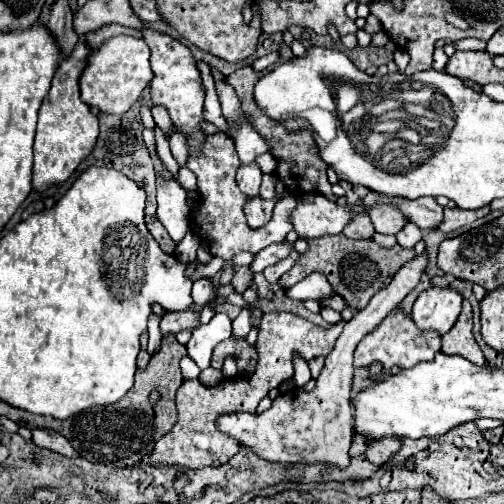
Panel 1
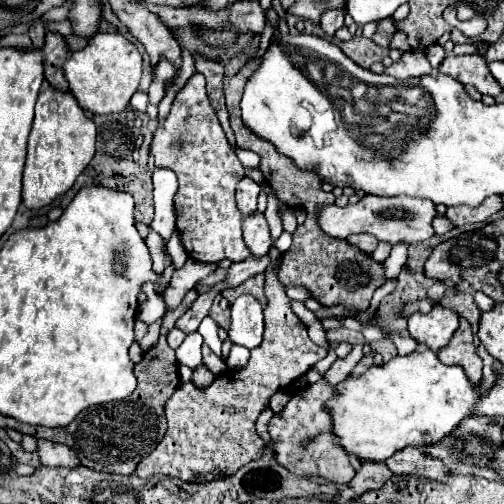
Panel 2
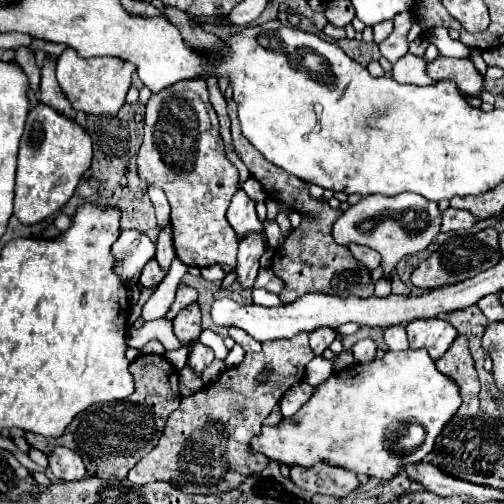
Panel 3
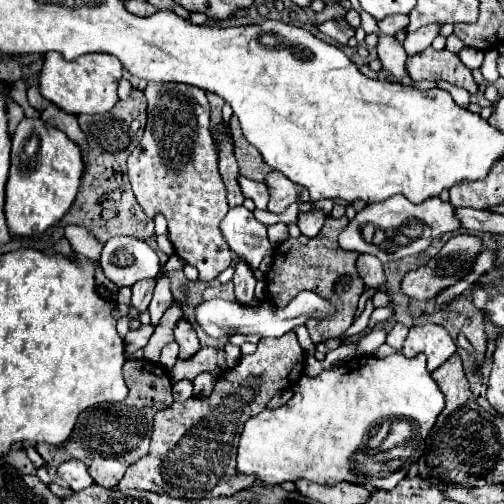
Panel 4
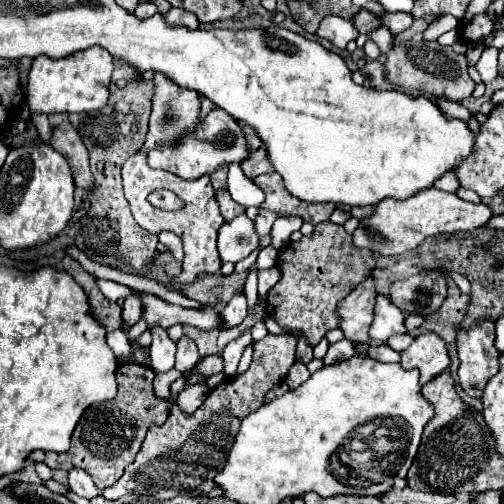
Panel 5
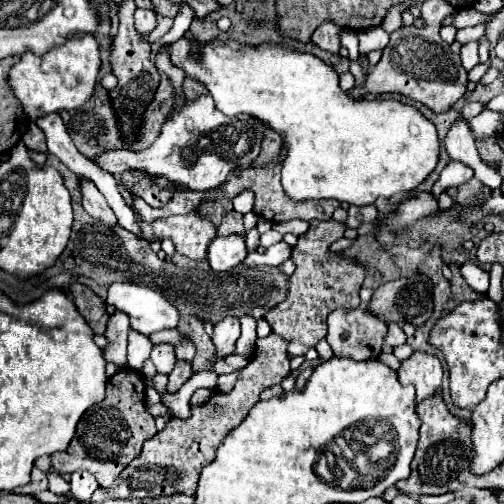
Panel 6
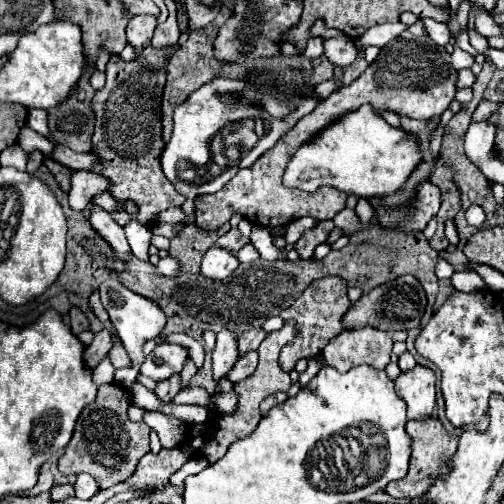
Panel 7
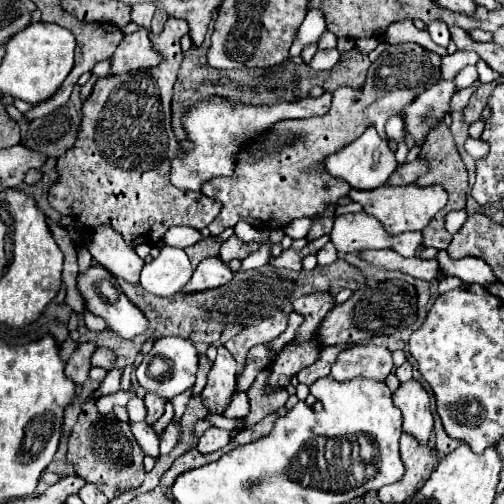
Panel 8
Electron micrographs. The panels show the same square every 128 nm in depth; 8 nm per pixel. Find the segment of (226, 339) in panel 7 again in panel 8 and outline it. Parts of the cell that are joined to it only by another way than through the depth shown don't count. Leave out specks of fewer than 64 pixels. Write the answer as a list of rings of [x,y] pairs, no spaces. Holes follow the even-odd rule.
[[[220,346],[218,358],[214,360],[214,366],[208,374],[208,384],[200,394],[208,414],[224,414],[232,394],[236,392],[238,372],[240,368],[232,358],[232,354],[224,346]]]

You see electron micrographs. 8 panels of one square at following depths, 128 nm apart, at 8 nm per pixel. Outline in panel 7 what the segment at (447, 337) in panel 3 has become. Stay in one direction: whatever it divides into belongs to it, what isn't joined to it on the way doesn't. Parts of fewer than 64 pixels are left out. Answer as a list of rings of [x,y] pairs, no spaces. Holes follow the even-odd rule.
[[[424,366],[396,378],[396,394],[406,402],[408,420],[426,420],[436,408],[436,376]]]

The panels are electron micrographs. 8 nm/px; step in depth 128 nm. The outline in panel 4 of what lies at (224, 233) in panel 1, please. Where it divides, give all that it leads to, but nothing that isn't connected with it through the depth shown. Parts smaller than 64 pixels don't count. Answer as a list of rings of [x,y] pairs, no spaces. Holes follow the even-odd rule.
[[[148,82],[144,90],[148,98],[148,124],[136,150],[128,156],[128,180],[138,204],[144,208],[148,218],[162,214],[168,222],[168,236],[174,244],[176,254],[198,270],[199,279],[212,282],[232,262],[232,252],[220,234],[220,220],[228,212],[226,186],[218,172],[218,156],[214,150],[210,126],[210,106],[206,94],[200,88],[186,84],[156,84]]]

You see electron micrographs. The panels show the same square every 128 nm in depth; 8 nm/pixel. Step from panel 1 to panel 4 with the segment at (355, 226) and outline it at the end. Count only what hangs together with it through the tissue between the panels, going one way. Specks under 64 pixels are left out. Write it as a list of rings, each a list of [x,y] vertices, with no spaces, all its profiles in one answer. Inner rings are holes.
[[[360,254],[360,258],[358,258],[358,274],[364,280],[366,290],[380,290],[382,284],[386,282],[382,262],[376,256],[370,256],[370,254]]]

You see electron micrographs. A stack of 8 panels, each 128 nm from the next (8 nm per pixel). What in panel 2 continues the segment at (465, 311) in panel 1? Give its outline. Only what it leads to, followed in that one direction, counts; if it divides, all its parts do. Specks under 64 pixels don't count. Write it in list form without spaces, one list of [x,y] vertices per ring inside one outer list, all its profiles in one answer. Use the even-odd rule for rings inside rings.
[[[460,318],[458,330],[454,332],[450,344],[438,352],[438,358],[448,366],[464,368],[464,374],[468,374],[468,380],[472,380],[472,384],[480,384],[482,360],[474,350],[472,330],[464,318]]]

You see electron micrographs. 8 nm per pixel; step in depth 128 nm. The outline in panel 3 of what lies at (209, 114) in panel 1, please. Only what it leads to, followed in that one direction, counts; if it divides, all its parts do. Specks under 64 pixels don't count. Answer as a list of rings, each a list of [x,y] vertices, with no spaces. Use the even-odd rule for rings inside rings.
[[[252,177],[248,178],[248,180],[242,184],[242,189],[255,202],[264,201],[267,197],[266,190],[257,180],[254,180]]]

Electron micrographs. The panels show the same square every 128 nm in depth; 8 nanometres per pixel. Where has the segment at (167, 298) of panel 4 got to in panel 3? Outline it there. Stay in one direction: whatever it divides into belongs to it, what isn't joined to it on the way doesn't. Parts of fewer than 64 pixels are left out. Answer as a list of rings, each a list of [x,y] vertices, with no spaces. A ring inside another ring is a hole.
[[[166,226],[160,230],[158,244],[156,244],[156,260],[158,260],[160,268],[164,270],[164,274],[168,274],[168,268],[174,258],[176,258],[176,254],[174,254],[174,246],[172,246],[172,230],[170,230],[170,226]]]

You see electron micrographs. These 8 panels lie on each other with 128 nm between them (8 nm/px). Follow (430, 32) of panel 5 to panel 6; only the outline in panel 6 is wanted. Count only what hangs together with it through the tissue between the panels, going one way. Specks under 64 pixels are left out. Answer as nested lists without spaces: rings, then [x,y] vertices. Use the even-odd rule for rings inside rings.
[[[472,6],[470,8],[462,8],[456,12],[454,16],[454,26],[456,28],[468,28],[468,26],[478,26],[482,22],[488,22],[492,20],[496,14],[482,14],[478,10],[474,10]]]

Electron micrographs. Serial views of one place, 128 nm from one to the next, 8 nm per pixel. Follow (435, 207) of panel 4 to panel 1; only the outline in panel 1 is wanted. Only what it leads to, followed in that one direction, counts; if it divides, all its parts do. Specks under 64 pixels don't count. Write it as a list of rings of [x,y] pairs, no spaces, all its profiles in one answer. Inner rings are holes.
[[[302,194],[292,212],[292,224],[300,238],[318,238],[340,234],[350,224],[354,212],[350,206],[338,206],[320,194]],[[372,204],[364,206],[364,210],[368,210],[368,216],[380,234],[398,234],[400,228],[410,222],[394,204]]]

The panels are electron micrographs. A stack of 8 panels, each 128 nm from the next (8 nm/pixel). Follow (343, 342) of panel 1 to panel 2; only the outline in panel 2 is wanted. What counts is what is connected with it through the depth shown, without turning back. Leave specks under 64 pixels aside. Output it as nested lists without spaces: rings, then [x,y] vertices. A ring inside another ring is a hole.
[[[320,380],[300,390],[290,398],[286,408],[270,420],[268,430],[274,444],[274,456],[278,464],[282,464],[286,470],[302,478],[320,476],[334,484],[346,484],[354,478],[356,470],[352,468],[346,450],[338,444],[336,436],[332,434],[332,420],[328,416],[328,410],[324,408],[326,400],[334,396],[336,396],[336,388],[330,386],[326,380]],[[302,442],[308,442],[306,448],[302,448]]]

